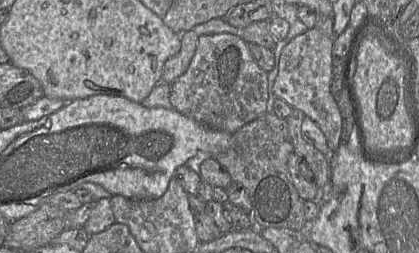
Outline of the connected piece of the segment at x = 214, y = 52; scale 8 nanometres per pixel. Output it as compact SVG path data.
M231 33L201 35L188 69L171 84L170 102L194 121L234 134L267 109L268 78L251 54L248 43Z

